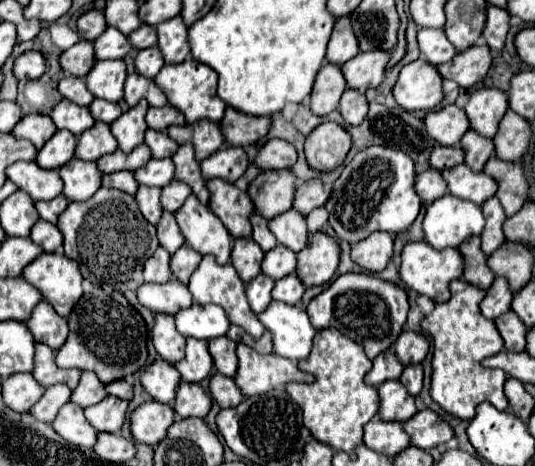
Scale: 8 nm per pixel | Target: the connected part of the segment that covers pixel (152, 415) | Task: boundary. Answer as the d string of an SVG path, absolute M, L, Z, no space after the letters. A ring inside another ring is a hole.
M159 401L143 403L131 413L133 439L137 443L147 443L151 447L157 447L163 441L167 429L173 423L175 423L175 409Z

